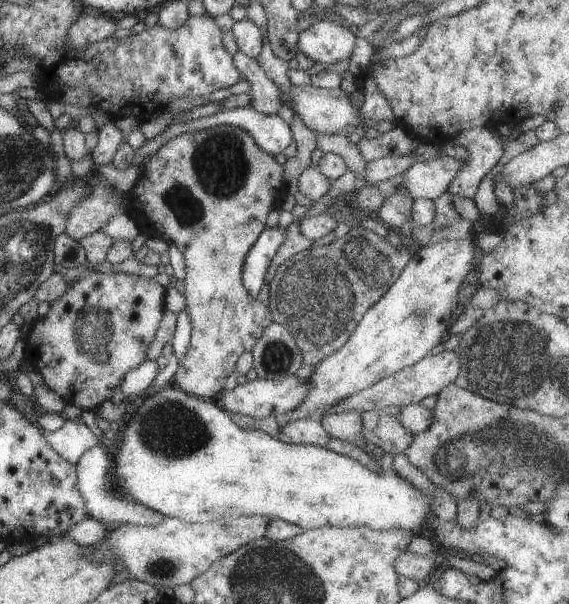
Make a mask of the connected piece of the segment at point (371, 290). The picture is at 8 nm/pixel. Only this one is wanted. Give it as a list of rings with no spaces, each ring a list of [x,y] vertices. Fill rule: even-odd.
[[[368,217],[361,218],[359,224],[359,227],[351,228],[329,245],[305,250],[287,259],[269,283],[269,301],[266,306],[272,314],[273,322],[281,323],[294,338],[303,365],[314,366],[334,350],[341,348],[361,315],[385,294],[397,280],[403,266],[409,262],[409,252],[403,246],[396,247],[388,243],[385,239],[387,230],[380,224]]]

